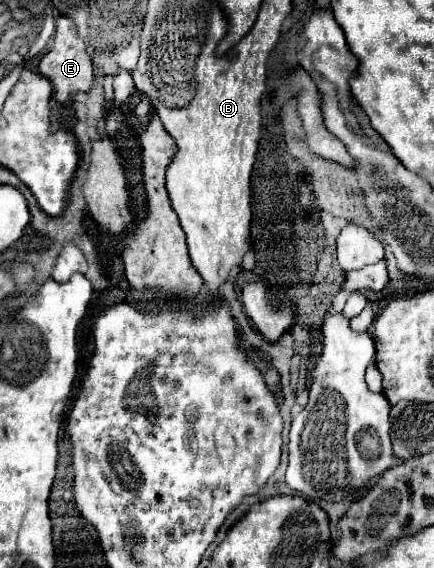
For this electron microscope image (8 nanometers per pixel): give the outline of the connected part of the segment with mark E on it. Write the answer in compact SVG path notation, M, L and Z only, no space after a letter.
M59 17L57 19L57 29L55 29L55 43L49 53L45 53L39 61L39 73L45 75L51 85L53 85L53 95L59 103L65 103L73 99L79 91L89 91L93 85L93 65L91 57L85 51L85 43L79 39L75 23L69 17Z

